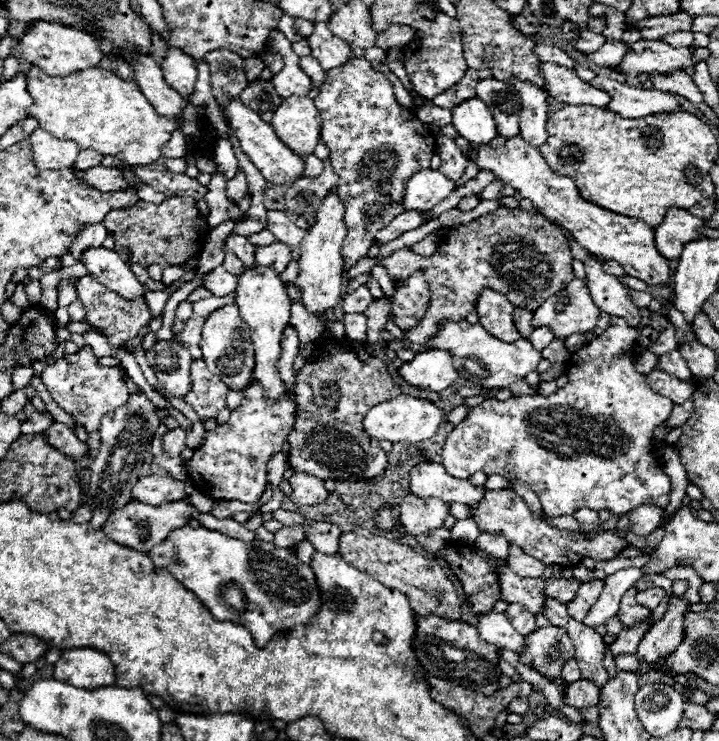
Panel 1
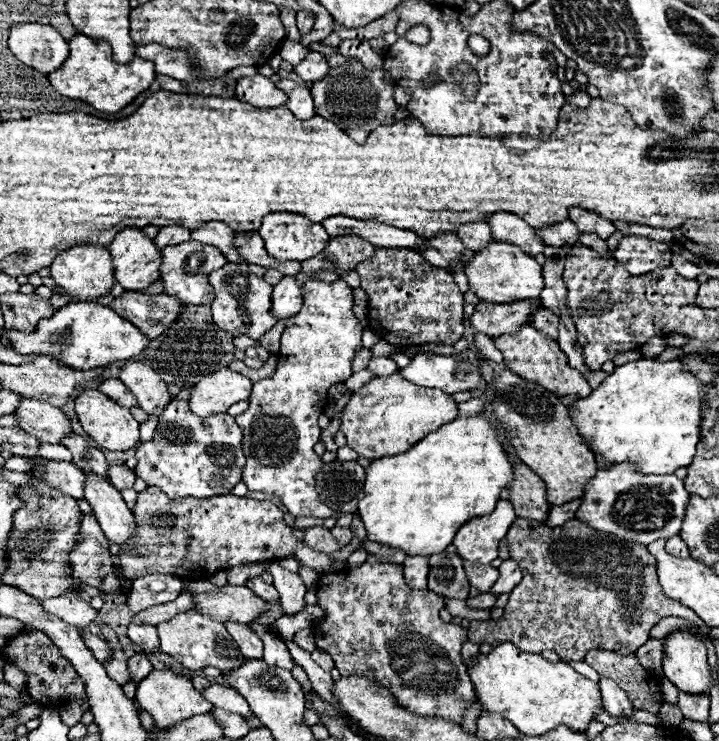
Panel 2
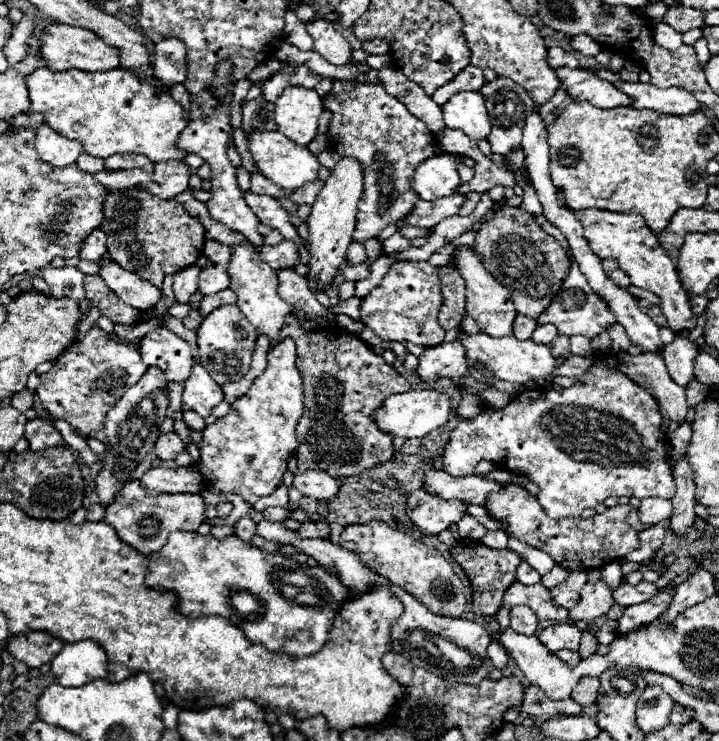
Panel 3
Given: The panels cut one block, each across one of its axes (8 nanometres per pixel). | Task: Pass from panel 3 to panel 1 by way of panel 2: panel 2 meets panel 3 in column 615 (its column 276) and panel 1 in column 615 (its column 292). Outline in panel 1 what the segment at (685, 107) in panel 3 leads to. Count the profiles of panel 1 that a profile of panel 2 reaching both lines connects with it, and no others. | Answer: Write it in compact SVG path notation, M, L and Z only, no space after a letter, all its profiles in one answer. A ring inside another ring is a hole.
M600 76L590 80L590 86L604 90L610 96L610 104L604 106L604 110L612 110L622 118L644 118L648 114L680 110L676 98L670 92L632 88L628 84Z

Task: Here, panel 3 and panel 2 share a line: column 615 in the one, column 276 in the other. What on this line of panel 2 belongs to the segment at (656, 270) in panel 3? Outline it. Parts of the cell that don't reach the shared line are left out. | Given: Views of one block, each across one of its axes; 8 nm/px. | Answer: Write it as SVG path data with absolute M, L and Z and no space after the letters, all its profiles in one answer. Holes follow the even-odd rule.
M274 212L266 214L258 234L266 250L280 262L302 262L320 254L328 244L326 230L302 214Z

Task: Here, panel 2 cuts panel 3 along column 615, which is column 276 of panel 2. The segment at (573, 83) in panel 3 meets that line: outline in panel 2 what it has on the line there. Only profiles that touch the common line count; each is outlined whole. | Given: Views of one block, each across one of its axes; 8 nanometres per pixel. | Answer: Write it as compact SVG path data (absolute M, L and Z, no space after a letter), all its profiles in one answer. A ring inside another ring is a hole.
M262 74L240 78L236 86L236 98L256 108L278 108L288 102L288 94L278 90L276 84Z

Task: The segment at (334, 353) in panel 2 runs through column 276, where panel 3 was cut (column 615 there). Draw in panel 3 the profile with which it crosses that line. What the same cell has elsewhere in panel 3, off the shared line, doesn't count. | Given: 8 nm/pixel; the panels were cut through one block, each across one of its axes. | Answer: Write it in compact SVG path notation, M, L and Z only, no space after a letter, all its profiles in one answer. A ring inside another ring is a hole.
M596 358L594 364L588 368L586 374L582 374L578 378L578 384L570 386L570 388L562 388L560 392L556 390L526 390L522 394L518 394L506 408L490 408L486 406L476 418L464 420L460 422L452 432L450 432L450 440L444 446L444 470L450 476L472 476L474 468L480 460L490 460L494 462L498 468L510 470L510 472L522 472L524 476L528 476L536 486L538 486L538 502L544 508L544 512L554 518L568 518L568 516L578 516L582 510L586 508L594 508L598 504L602 504L606 498L610 496L628 496L628 498L672 498L676 492L676 484L672 478L672 472L668 468L668 460L666 460L666 434L660 430L660 422L662 422L662 414L660 414L660 406L656 402L656 398L646 392L642 386L638 386L630 376L626 376L624 372L620 372L618 368L610 368L608 366L610 358Z

